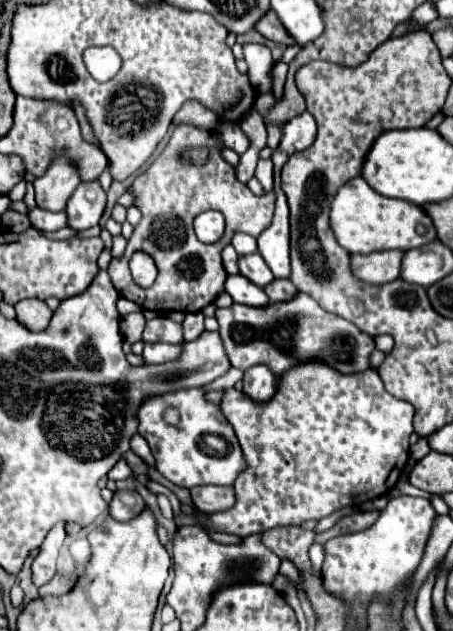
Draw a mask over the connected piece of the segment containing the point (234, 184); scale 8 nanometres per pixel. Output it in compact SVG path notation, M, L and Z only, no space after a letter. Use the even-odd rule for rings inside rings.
M182 124L174 130L164 152L130 186L130 190L136 194L136 206L142 212L142 220L134 228L126 252L120 258L110 260L108 274L118 294L140 304L144 310L152 310L156 314L166 314L172 310L200 312L204 306L212 304L224 292L224 282L228 276L222 263L222 248L230 244L236 232L246 232L256 238L272 222L274 194L272 192L264 192L262 196L252 194L246 184L236 180L234 168L226 160L222 160L220 148L222 146L210 132L202 132L194 126ZM198 146L210 148L208 164L204 166L180 164L178 154L186 148ZM204 210L220 210L226 218L224 236L214 244L202 244L192 228L194 218ZM136 250L146 250L146 254L150 254L156 260L158 278L150 288L140 288L138 284L132 282L128 260Z

